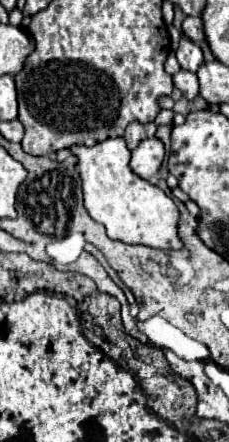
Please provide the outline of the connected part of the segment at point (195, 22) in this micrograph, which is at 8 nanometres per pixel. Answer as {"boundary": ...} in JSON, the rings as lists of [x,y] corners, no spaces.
{"boundary":[[[187,17],[183,21],[183,33],[193,41],[193,43],[201,43],[205,39],[203,33],[203,21],[199,17]]]}

